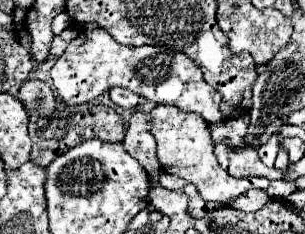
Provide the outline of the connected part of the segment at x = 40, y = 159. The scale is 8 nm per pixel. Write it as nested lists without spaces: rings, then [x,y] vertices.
[[[86,104],[74,110],[68,110],[66,114],[58,114],[56,116],[30,116],[30,124],[28,124],[28,134],[32,140],[32,152],[30,152],[30,160],[34,164],[38,164],[40,168],[46,168],[52,160],[52,154],[64,154],[66,150],[74,148],[76,144],[80,144],[82,140],[88,138],[98,138],[102,142],[122,142],[124,140],[124,124],[120,122],[122,118],[108,106],[102,104]]]

